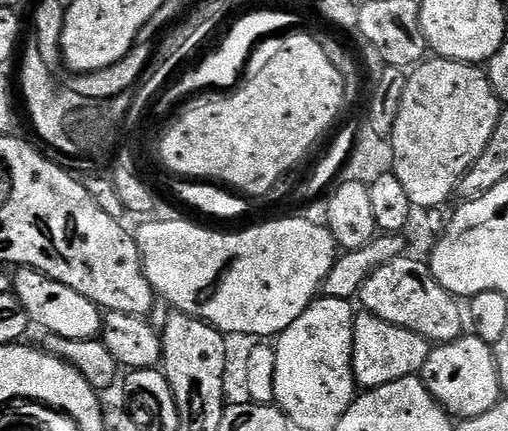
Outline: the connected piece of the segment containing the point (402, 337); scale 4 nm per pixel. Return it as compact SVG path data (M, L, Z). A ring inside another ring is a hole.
M365 311L359 312L354 318L352 345L355 386L365 391L384 387L384 383L396 383L396 379L421 374L424 363L428 363L431 348L431 342L416 335L416 331L408 331L404 327L384 323L384 319L373 317L371 313Z

